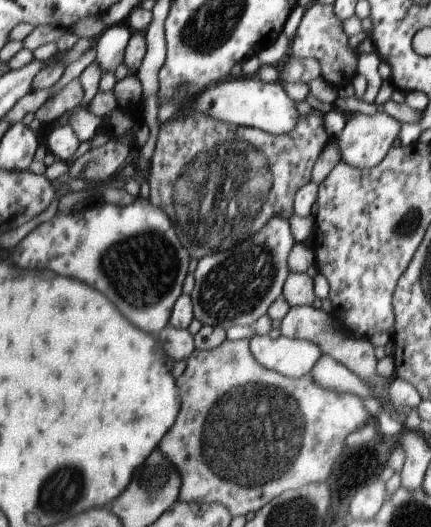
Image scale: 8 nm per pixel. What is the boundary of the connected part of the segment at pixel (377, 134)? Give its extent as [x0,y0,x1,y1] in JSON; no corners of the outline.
[336,112,400,169]

